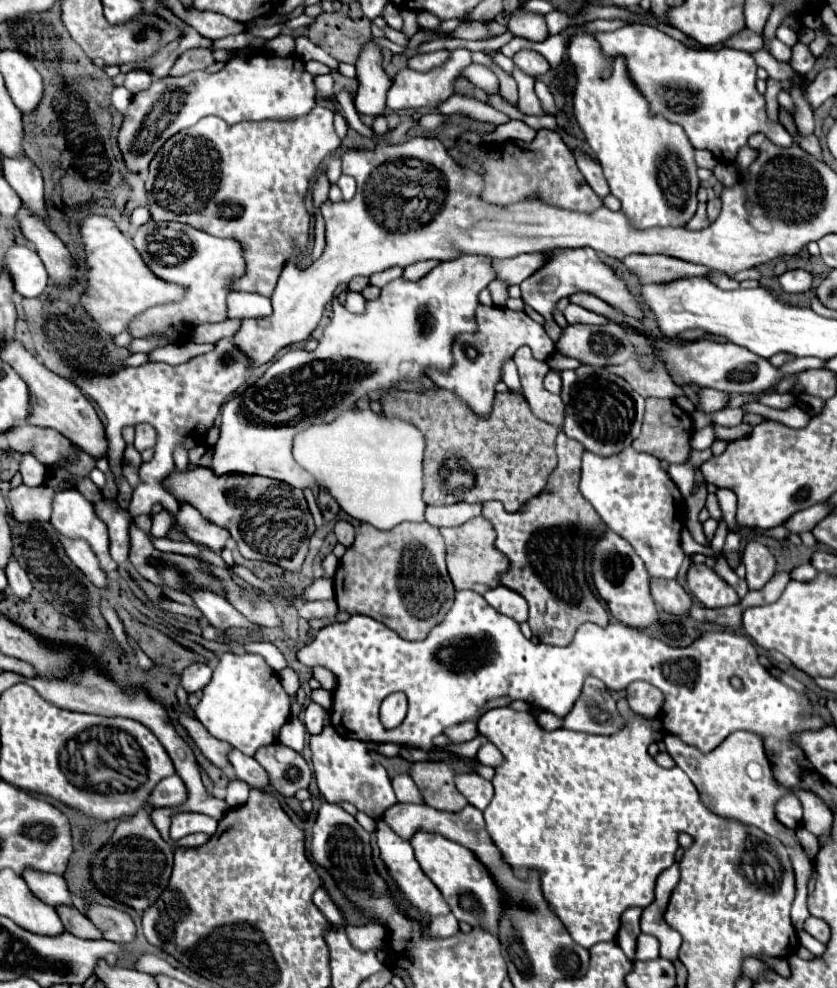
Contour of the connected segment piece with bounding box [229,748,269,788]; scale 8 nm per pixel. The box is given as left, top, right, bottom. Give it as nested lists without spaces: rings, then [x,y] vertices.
[[[235,748],[229,752],[229,764],[233,766],[237,778],[247,782],[251,788],[261,788],[261,786],[269,784],[267,772],[261,768],[261,764],[255,758],[245,756]]]

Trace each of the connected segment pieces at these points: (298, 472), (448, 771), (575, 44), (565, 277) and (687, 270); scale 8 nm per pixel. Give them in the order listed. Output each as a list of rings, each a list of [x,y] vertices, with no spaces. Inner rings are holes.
[[[463,254],[459,258],[437,264],[427,276],[419,282],[409,282],[397,278],[381,288],[377,300],[365,304],[363,314],[351,314],[333,298],[333,320],[323,330],[323,338],[313,352],[289,350],[277,358],[269,370],[243,394],[233,396],[221,408],[221,436],[213,446],[211,472],[217,476],[223,474],[259,474],[281,480],[293,488],[313,486],[313,476],[297,466],[291,454],[291,442],[299,430],[305,430],[311,424],[331,422],[343,410],[355,408],[361,396],[367,392],[385,392],[391,390],[397,380],[421,378],[425,368],[449,370],[453,366],[451,344],[455,334],[475,332],[475,308],[479,304],[479,292],[497,278],[497,272],[491,266],[491,260],[485,256]]]
[[[415,762],[409,768],[409,776],[421,790],[423,802],[435,810],[459,812],[465,808],[467,800],[455,790],[455,772],[473,772],[463,762]]]
[[[579,32],[571,40],[567,54],[577,76],[573,116],[585,132],[611,194],[619,198],[629,224],[639,230],[653,226],[685,226],[697,208],[699,178],[693,160],[695,150],[683,128],[667,122],[663,116],[651,116],[647,100],[625,74],[625,60],[617,58],[611,78],[599,78],[607,58],[593,34]]]
[[[591,248],[555,250],[555,254],[547,260],[547,264],[541,270],[537,270],[531,278],[521,282],[521,292],[523,292],[523,302],[543,316],[545,331],[554,342],[557,342],[560,338],[562,328],[551,316],[551,310],[555,308],[555,304],[561,298],[571,296],[575,292],[589,292],[593,296],[599,296],[601,300],[605,300],[607,304],[615,306],[625,316],[629,316],[629,318],[633,318],[637,322],[641,322],[645,318],[645,312],[647,312],[647,308],[625,286],[625,282],[613,270],[607,270],[607,266],[599,260],[597,252],[591,250]]]
[[[631,254],[625,260],[625,266],[641,278],[643,284],[665,284],[685,276],[701,276],[709,278],[709,268],[699,264],[689,264],[669,256],[647,256],[647,254]]]

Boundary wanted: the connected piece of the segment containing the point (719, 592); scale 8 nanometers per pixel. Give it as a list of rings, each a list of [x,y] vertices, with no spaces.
[[[693,564],[687,571],[687,584],[695,598],[707,608],[733,606],[739,602],[735,590],[705,564]]]

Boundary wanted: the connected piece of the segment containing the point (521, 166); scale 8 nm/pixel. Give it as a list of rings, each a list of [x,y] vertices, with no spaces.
[[[539,130],[531,144],[509,142],[509,154],[501,154],[499,160],[481,160],[485,174],[485,190],[483,200],[491,204],[513,204],[519,200],[539,198],[549,202],[551,206],[577,210],[577,212],[593,212],[601,206],[601,198],[591,190],[585,182],[583,174],[575,164],[575,156],[565,146],[561,136],[551,130]]]

